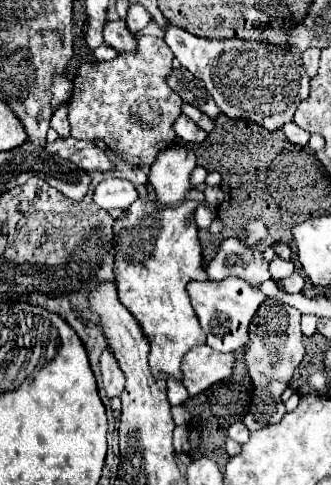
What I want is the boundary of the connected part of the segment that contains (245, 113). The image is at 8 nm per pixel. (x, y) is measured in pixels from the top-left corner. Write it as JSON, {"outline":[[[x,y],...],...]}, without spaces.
{"outline":[[[169,27],[165,31],[165,41],[175,51],[181,67],[205,83],[221,113],[231,119],[247,119],[275,131],[289,123],[297,103],[309,97],[311,77],[301,63],[301,55],[291,47],[245,39],[209,41],[179,27]]]}

